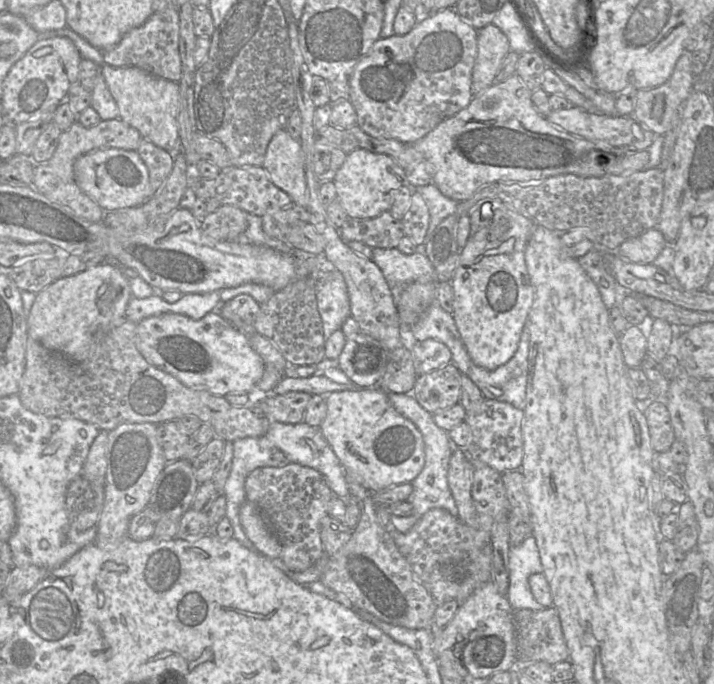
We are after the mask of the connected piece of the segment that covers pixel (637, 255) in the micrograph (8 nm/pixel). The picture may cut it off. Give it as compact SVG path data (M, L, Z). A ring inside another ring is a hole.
M652 228L624 241L616 250L616 254L631 263L653 264L667 245L663 234L657 228Z

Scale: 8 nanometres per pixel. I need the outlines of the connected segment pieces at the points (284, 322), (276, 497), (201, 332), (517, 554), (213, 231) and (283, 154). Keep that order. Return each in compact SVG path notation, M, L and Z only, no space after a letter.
M296 278L266 302L260 304L253 322L255 332L268 338L282 353L288 364L316 365L325 358L325 339L321 316L316 302L318 278Z
M297 463L283 467L259 467L251 471L245 480L246 500L256 505L272 532L281 543L280 561L293 572L302 572L326 556L321 540L321 520L328 515L328 506L336 496L324 476L317 470Z
M217 309L194 320L182 314L164 313L147 317L136 324L135 344L148 363L173 375L185 386L203 389L216 396L228 393L250 393L262 378L264 363L253 350L248 335L235 328Z
M529 535L520 545L510 547L509 549L509 587L507 598L513 610L530 609L541 611L545 607L539 604L531 593L528 579L531 575L542 573L543 566L540 560L540 554L536 539Z
M222 204L213 213L207 213L200 227L215 240L234 240L246 230L247 214L235 206Z
M286 129L278 131L268 144L262 166L271 181L290 196L292 204L305 211L309 203L309 193L300 141L292 138Z

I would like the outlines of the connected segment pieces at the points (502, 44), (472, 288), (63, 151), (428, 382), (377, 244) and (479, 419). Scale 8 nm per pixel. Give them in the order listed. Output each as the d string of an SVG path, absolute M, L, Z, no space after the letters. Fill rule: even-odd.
M495 25L478 30L477 56L472 70L471 90L479 94L495 82L495 76L510 46L506 35Z
M484 198L478 201L469 211L469 218L469 237L464 248L461 249L460 260L451 280L453 290L452 317L472 361L477 366L492 371L507 363L515 354L531 309L533 289L525 264L525 248L536 225L499 199ZM486 202L491 204L492 220L495 220L495 225L502 218L506 218L509 223L507 232L495 242L489 242L487 238L476 239L476 234L483 228L488 228L490 224L481 219L481 207Z
M120 118L102 120L98 125L89 128L75 121L68 130L61 133L52 158L47 162L35 164L33 188L50 201L69 207L79 217L95 223L102 222L108 211L104 211L79 188L74 178L74 162L79 156L98 149L118 148L136 151L142 140L139 131Z
M449 363L419 375L411 394L424 409L434 414L460 402L461 377L456 365Z
M389 211L370 219L348 219L339 229L346 242L362 242L371 248L397 248L404 237L402 220Z
M485 398L477 408L466 413L465 422L472 431L472 441L463 449L474 465L486 465L499 473L518 470L523 460L523 408L510 403Z

